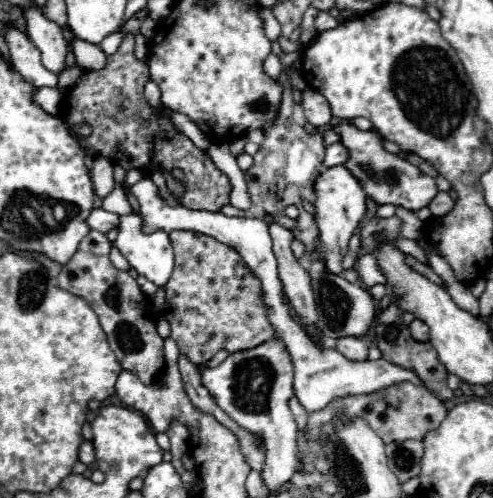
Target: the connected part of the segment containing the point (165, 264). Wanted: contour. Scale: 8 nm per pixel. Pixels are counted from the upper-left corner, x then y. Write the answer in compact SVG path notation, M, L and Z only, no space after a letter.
M130 212L130 214L122 214L120 222L118 222L118 238L114 242L114 246L120 250L120 254L130 262L130 266L146 276L148 280L152 280L156 286L164 286L174 270L174 254L172 254L172 244L170 238L164 230L156 230L156 232L142 232L142 214L140 212Z

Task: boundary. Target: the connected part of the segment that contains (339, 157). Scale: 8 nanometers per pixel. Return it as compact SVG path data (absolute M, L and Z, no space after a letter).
M332 144L332 146L328 146L326 148L326 156L324 156L324 166L338 166L338 164L342 164L342 162L346 162L346 158L348 158L348 152L346 152L346 148L342 146L342 144Z

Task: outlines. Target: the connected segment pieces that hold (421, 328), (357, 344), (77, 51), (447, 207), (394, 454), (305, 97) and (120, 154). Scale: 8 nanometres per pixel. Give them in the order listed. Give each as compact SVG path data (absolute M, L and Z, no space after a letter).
M414 320L414 322L410 324L410 332L412 332L412 336L414 336L418 342L426 342L426 340L430 338L430 328L428 328L428 324L424 324L422 320Z
M338 338L336 350L350 360L366 360L368 358L368 344L364 338Z
M72 40L74 44L74 56L76 56L76 64L82 70L98 70L104 62L106 62L106 54L100 50L100 46L82 42L82 40Z
M438 192L434 196L434 200L428 204L428 208L430 208L434 218L442 218L442 216L446 216L454 208L454 200L446 192Z
M406 440L406 442L386 444L388 466L400 482L406 482L406 480L420 474L422 450L424 450L424 444L420 440Z
M306 88L302 92L302 108L304 108L306 118L308 118L308 122L312 126L326 126L330 122L330 118L332 118L330 104L314 88Z
M124 36L116 54L108 56L106 68L98 72L84 72L76 86L66 94L64 120L68 128L72 124L88 122L92 134L86 138L86 148L92 156L106 156L116 164L122 164L126 170L138 168L142 172L154 172L160 168L172 170L174 166L182 168L188 184L186 192L180 198L180 204L192 210L218 210L228 204L230 182L222 174L210 156L196 148L190 138L174 128L168 120L166 108L150 108L144 100L144 84L150 80L148 64L136 60L134 56L134 36Z

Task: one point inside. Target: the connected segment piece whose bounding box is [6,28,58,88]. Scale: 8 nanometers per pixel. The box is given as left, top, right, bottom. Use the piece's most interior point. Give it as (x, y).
(25, 57)

